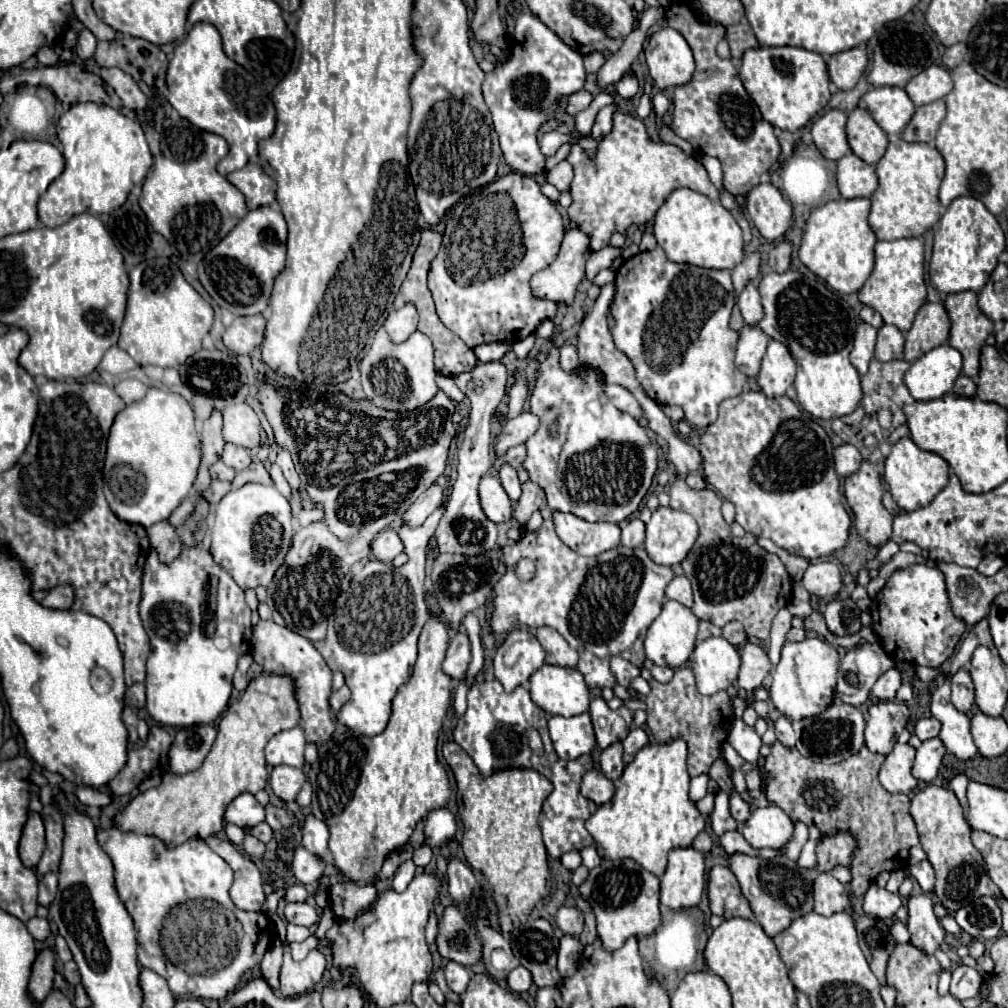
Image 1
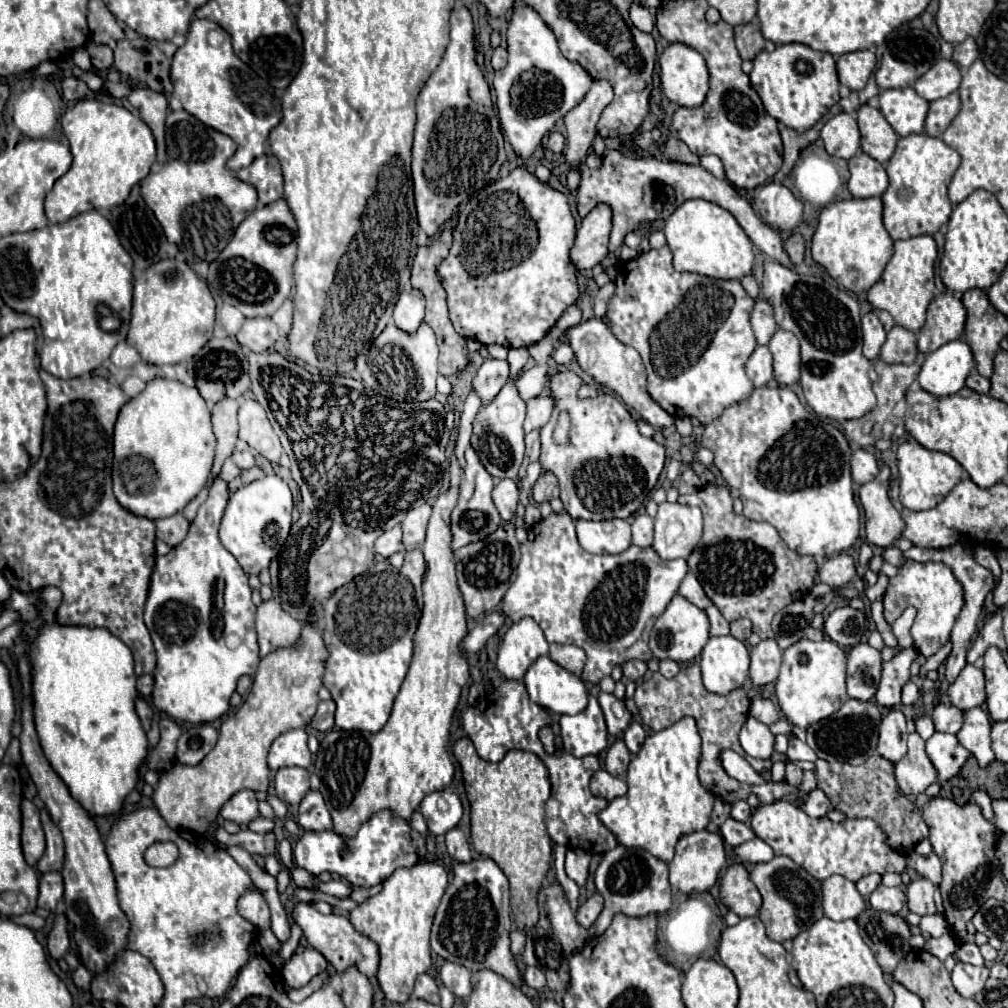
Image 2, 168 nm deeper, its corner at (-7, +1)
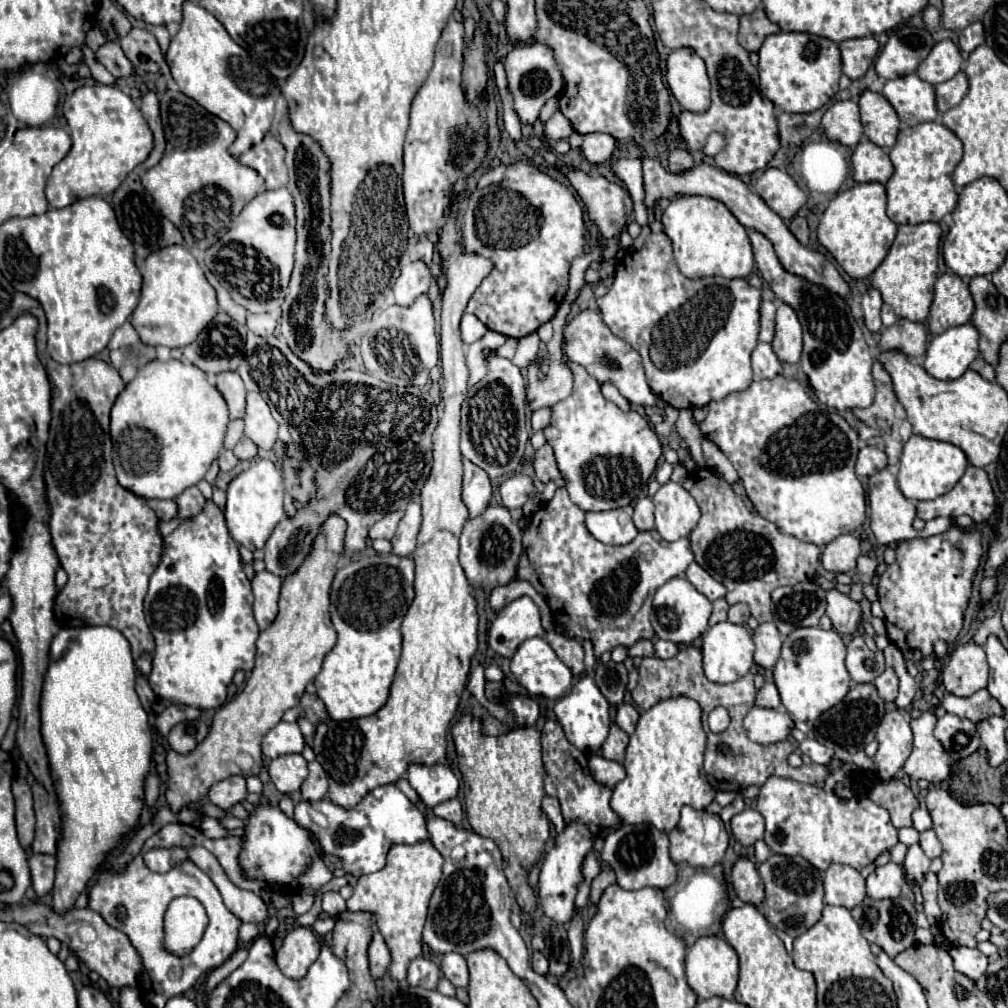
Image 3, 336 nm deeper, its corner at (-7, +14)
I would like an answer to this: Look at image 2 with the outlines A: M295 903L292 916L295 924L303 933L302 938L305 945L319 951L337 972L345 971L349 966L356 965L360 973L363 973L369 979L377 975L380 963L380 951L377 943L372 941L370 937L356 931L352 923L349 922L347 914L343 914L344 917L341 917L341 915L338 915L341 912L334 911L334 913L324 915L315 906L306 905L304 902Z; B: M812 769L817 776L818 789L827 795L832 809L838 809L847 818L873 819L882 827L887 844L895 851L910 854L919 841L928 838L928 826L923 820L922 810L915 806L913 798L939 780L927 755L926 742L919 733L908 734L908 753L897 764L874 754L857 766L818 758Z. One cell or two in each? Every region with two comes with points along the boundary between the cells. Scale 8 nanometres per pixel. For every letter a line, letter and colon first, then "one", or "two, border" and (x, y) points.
A: one
B: two, border (894, 764), (893, 771), (898, 788), (912, 798)

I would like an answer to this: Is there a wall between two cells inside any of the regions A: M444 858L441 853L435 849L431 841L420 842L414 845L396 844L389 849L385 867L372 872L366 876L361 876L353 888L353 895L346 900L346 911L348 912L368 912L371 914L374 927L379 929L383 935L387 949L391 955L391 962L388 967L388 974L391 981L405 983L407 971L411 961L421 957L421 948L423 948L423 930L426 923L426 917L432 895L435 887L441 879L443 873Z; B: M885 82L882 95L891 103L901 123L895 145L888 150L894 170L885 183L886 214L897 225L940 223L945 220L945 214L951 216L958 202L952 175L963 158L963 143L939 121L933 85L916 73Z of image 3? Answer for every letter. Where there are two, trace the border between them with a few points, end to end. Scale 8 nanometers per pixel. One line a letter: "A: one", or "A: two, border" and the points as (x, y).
A: one
B: two, border (938, 120), (922, 121), (915, 125), (901, 124)

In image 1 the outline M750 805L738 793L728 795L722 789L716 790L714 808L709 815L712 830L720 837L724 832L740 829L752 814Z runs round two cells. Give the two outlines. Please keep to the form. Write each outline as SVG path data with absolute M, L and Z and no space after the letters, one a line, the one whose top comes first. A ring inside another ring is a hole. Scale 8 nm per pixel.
M722 789L715 792L714 808L710 812L709 821L712 824L712 830L718 837L723 835L724 832L740 829L739 823L730 814L729 795L723 792Z
M738 793L729 795L729 809L732 818L736 820L739 825L745 824L745 820L752 814L751 804L743 800Z

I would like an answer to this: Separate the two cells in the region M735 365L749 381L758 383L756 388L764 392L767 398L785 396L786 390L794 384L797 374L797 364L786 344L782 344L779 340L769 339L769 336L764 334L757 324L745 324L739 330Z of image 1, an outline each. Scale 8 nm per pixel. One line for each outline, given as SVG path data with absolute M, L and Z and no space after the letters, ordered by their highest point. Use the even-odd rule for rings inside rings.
M745 324L739 330L736 345L735 365L749 381L754 381L768 347L769 336L757 324Z
M769 339L759 374L753 381L758 383L756 388L764 392L767 398L780 398L794 384L796 374L797 364L786 344Z

